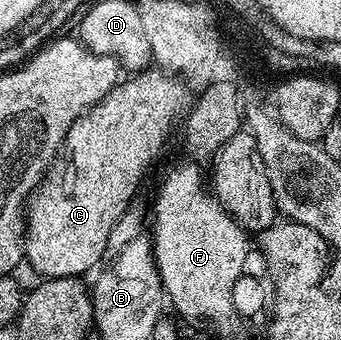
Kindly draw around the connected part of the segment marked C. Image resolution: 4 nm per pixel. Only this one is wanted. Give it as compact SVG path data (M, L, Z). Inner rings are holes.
M160 67L138 71L122 79L102 100L89 108L71 126L65 135L64 145L53 161L45 179L37 186L37 191L27 201L25 213L25 255L24 259L38 272L38 277L67 278L84 277L105 258L107 238L115 230L115 222L134 203L137 183L145 176L145 171L157 160L157 155L169 140L169 131L188 113L194 99L190 85L180 76L170 74Z

